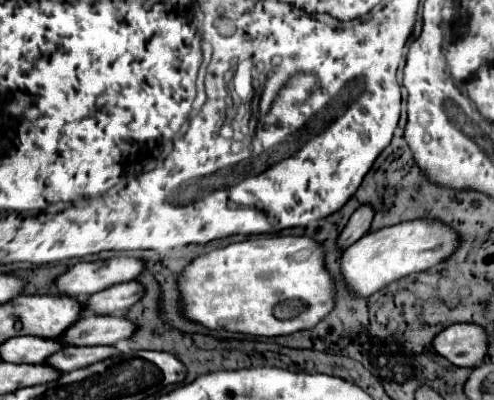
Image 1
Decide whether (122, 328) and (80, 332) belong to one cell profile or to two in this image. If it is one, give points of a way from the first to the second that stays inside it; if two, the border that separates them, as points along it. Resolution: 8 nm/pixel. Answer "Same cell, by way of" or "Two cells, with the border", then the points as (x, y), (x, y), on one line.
Same cell, by way of (82, 329)

